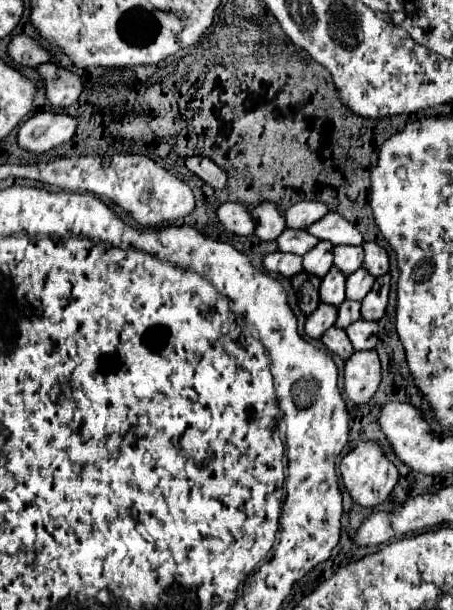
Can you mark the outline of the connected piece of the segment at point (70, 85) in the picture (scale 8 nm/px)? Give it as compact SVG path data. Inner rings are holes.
M51 62L41 64L37 68L37 72L41 74L41 80L45 84L45 96L51 106L55 106L55 108L71 106L79 98L81 78L77 74L67 72Z

